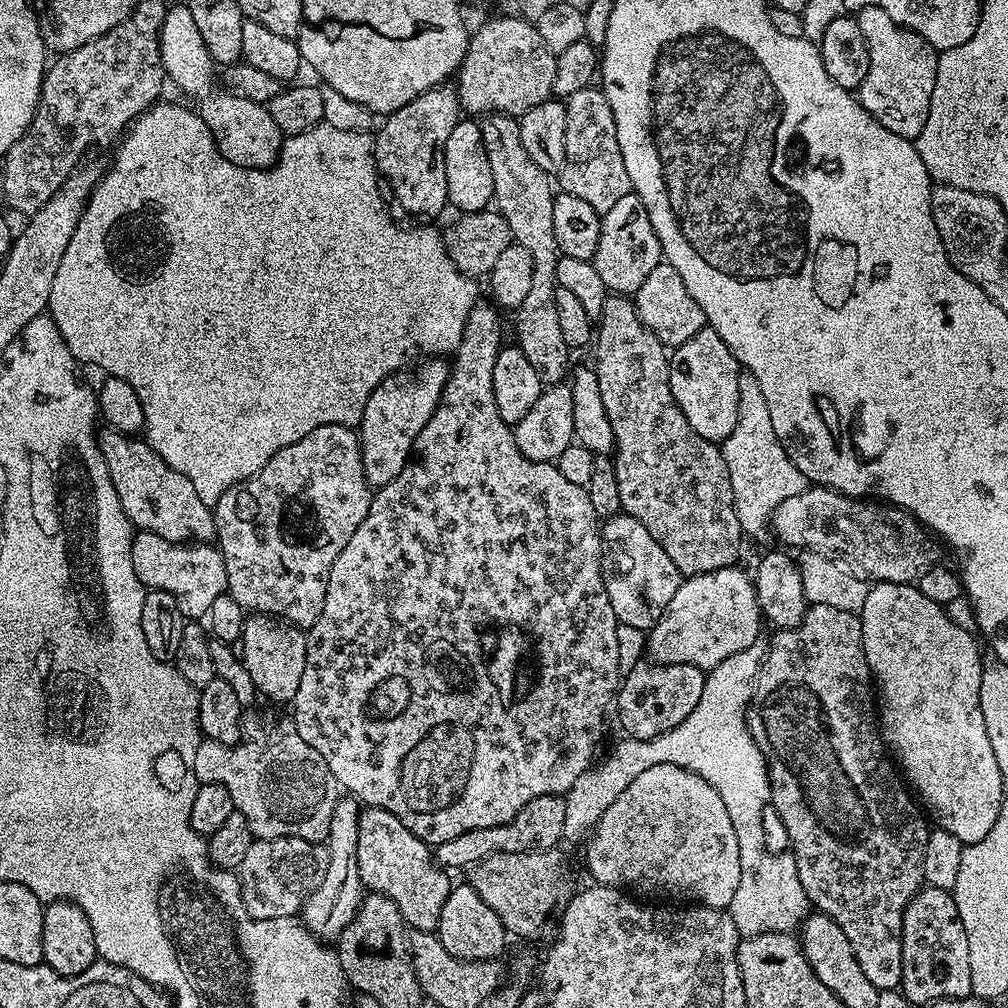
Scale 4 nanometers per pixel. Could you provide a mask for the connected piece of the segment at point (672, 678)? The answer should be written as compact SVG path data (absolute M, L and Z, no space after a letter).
M640 662L623 677L614 701L620 711L620 724L633 740L649 740L678 726L702 698L705 669L689 664L658 664Z

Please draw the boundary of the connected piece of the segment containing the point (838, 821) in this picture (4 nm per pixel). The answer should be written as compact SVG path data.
M814 604L809 607L799 626L785 628L777 631L775 635L768 652L766 648L766 655L760 667L756 669L756 682L752 685L752 702L748 705L746 717L748 730L764 755L764 761L768 764L769 783L772 785L771 807L773 809L776 807L776 812L780 815L785 830L788 831L788 840L792 843L790 852L796 858L796 873L809 901L815 907L817 904L820 907L817 909L823 915L829 916L835 924L842 926L846 938L850 938L850 946L858 958L858 966L862 966L862 974L870 978L872 985L881 990L899 989L903 978L900 927L904 925L906 906L922 887L922 877L926 872L925 865L922 863L924 841L928 838L929 829L924 828L923 822L916 817L916 808L912 805L913 793L906 787L897 765L893 763L890 756L888 761L888 756L884 753L886 744L878 731L878 700L874 695L874 677L864 653L860 617L855 611L847 612L835 609L834 606Z

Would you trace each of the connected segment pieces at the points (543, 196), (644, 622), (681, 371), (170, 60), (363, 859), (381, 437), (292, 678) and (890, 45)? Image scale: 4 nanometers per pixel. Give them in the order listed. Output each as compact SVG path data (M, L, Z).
M494 112L485 115L479 125L482 142L486 146L486 158L490 162L490 174L494 174L494 208L505 216L513 241L530 250L532 259L530 294L526 294L522 306L514 312L516 336L520 339L518 347L526 354L530 366L534 366L545 385L556 384L563 376L565 379L570 368L570 349L562 336L562 326L558 324L556 305L556 262L561 257L560 247L554 238L554 198L557 189L553 177L534 166L534 158L530 158L526 146L522 146L519 123L513 117Z
M627 514L612 516L602 524L602 571L606 594L617 621L641 630L651 630L664 617L670 598L678 594L682 577L678 566L670 562L666 550L654 542L654 534Z
M705 326L702 330L698 330L698 334L694 334L694 338L675 345L668 362L670 390L674 394L674 402L678 402L682 414L686 414L686 422L690 422L690 426L702 438L713 442L723 442L734 430L740 417L738 378L741 371L740 364L734 358L734 354L726 346L726 342L722 342L722 338L713 328Z
M178 2L178 10L169 7L164 13L160 53L165 77L171 83L173 80L186 95L200 99L199 114L226 159L243 168L270 168L275 164L280 154L282 134L274 118L270 118L265 105L250 102L250 98L242 98L231 90L225 90L217 77L216 80L212 77L214 62L202 42L202 34L198 34L198 26L194 26L194 17L182 10L182 2Z
M365 807L358 822L358 870L368 892L380 892L398 906L405 925L418 932L436 932L442 906L450 891L449 873L434 859L434 852L419 840L394 814L381 808Z
M428 358L425 364L417 363L411 370L387 376L370 394L358 425L362 470L369 488L385 488L408 464L415 439L439 406L447 384L450 368L440 360L443 359Z
M252 614L244 621L243 644L244 669L250 674L257 693L261 697L269 696L272 700L295 701L298 686L302 682L302 670L306 666L308 641L305 633L283 619L267 614Z
M862 8L855 17L868 43L870 70L858 89L861 106L886 130L899 136L915 138L926 126L926 118L936 85L937 49L917 32L901 28L881 8Z

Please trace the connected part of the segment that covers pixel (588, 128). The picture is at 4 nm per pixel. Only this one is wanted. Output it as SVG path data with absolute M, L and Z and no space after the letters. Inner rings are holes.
M596 86L570 94L566 98L564 109L566 158L558 173L559 187L577 198L582 198L587 205L603 214L632 192L630 174L626 174L626 162L618 146L618 126L614 122L614 110L610 110L606 94Z

